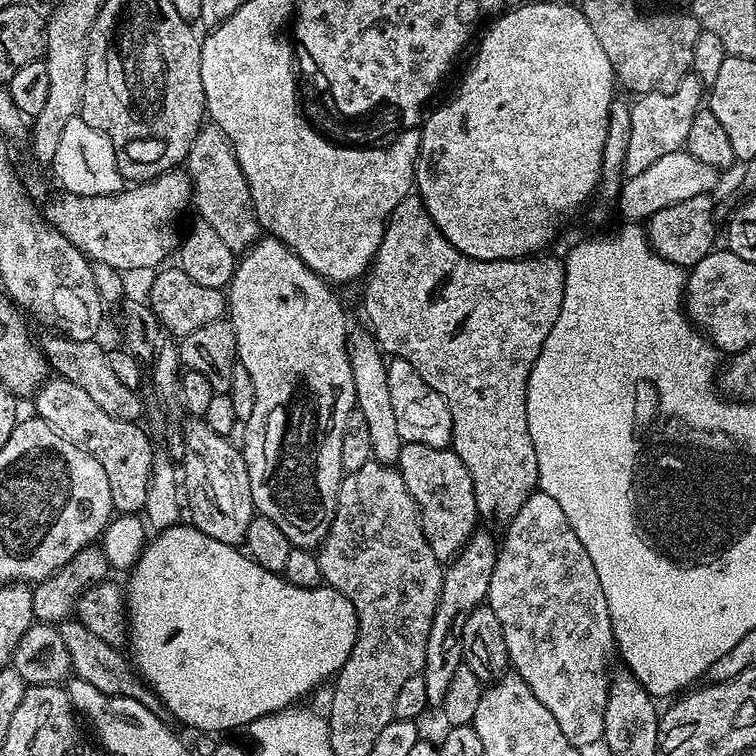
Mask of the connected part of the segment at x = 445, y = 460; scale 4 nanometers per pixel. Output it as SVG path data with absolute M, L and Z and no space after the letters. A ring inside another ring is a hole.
M404 443L398 467L406 482L406 490L420 511L422 530L426 534L426 542L430 542L430 550L434 550L434 558L442 562L455 560L478 528L474 482L462 458L458 458L451 447L435 448Z

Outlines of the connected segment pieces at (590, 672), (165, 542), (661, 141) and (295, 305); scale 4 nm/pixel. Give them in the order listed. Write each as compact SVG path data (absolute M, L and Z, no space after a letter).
M537 490L530 498L526 498L526 502L522 502L522 510L518 510L518 514L506 526L506 532L508 534L504 540L502 538L496 554L494 574L490 574L487 607L494 610L494 615L497 616L498 622L502 626L502 634L506 634L508 662L514 669L515 675L522 677L526 686L530 686L530 690L534 690L534 698L538 698L538 702L542 702L542 706L546 706L546 710L550 710L550 714L554 714L554 719L562 729L562 734L566 734L568 741L578 749L587 750L591 744L599 745L602 740L603 719L610 685L608 659L617 651L612 619L608 609L608 593L602 590L602 582L598 582L598 573L594 571L594 562L590 562L590 554L586 554L586 546L582 546L582 542L578 542L578 534L574 534L570 522L566 522L566 514L562 514L562 506L558 506L558 502L554 502L554 498L550 498L550 494Z
M179 522L164 531L157 531L152 540L144 546L144 553L130 570L132 576L126 584L126 615L130 629L130 659L152 691L159 698L161 705L169 708L178 719L192 728L201 728L204 732L228 732L231 728L247 729L250 722L262 718L271 712L282 712L297 703L299 696L308 696L323 680L331 681L341 666L350 658L350 650L356 641L356 611L354 606L342 594L332 588L299 588L285 580L279 572L271 572L258 562L254 562L247 551L237 545L218 542L210 534L202 534L188 522Z
M695 74L687 75L681 78L680 85L673 92L646 92L637 99L640 100L637 104L631 105L630 146L626 151L625 177L642 174L642 170L648 169L653 162L658 162L658 158L681 151L687 145L690 122L694 122L694 114L702 108L700 79Z
M269 235L257 240L256 245L249 252L243 253L237 259L236 273L233 274L226 289L226 304L230 309L232 329L236 335L238 362L242 366L246 366L246 370L254 382L254 414L250 414L245 426L245 440L242 445L244 461L250 474L252 507L259 515L270 518L270 522L275 522L282 530L282 534L286 534L286 538L290 538L294 548L316 550L323 544L326 534L334 522L340 482L346 475L342 466L342 430L346 430L348 416L354 411L356 391L354 390L354 374L350 370L350 358L348 357L350 323L348 324L347 318L344 317L344 308L340 305L339 298L332 291L334 288L329 281L323 280L314 270L310 270L310 266L306 266L302 262L302 258L298 258L298 254L294 254L282 241Z

